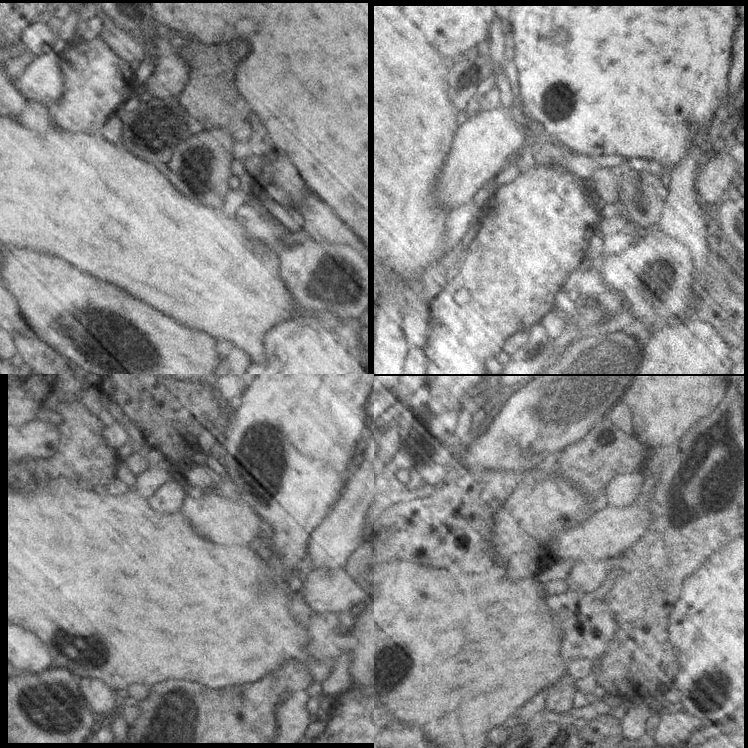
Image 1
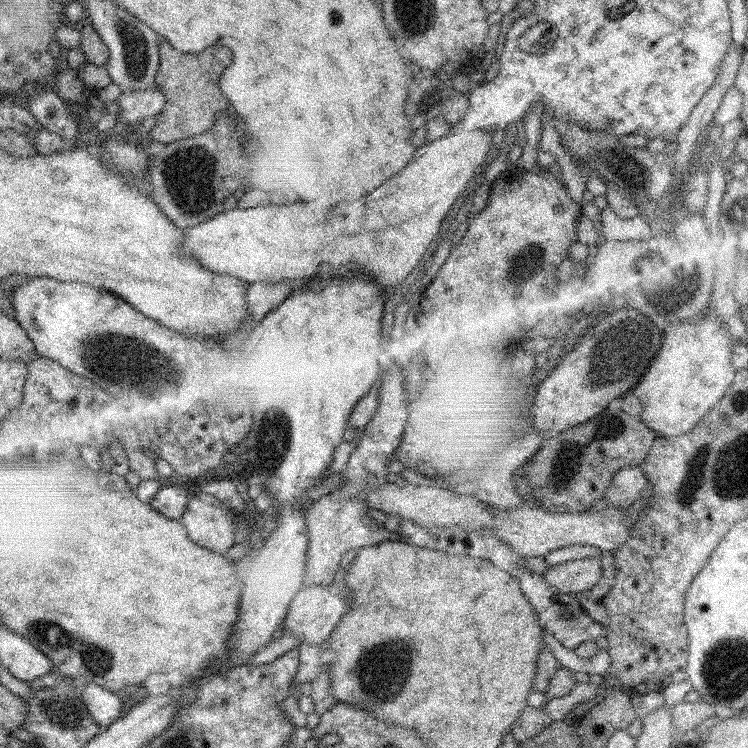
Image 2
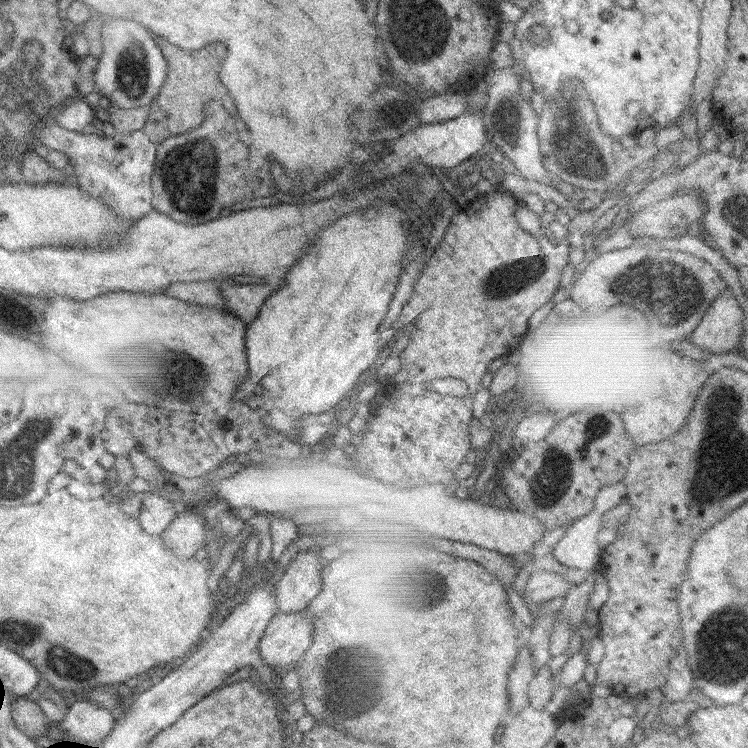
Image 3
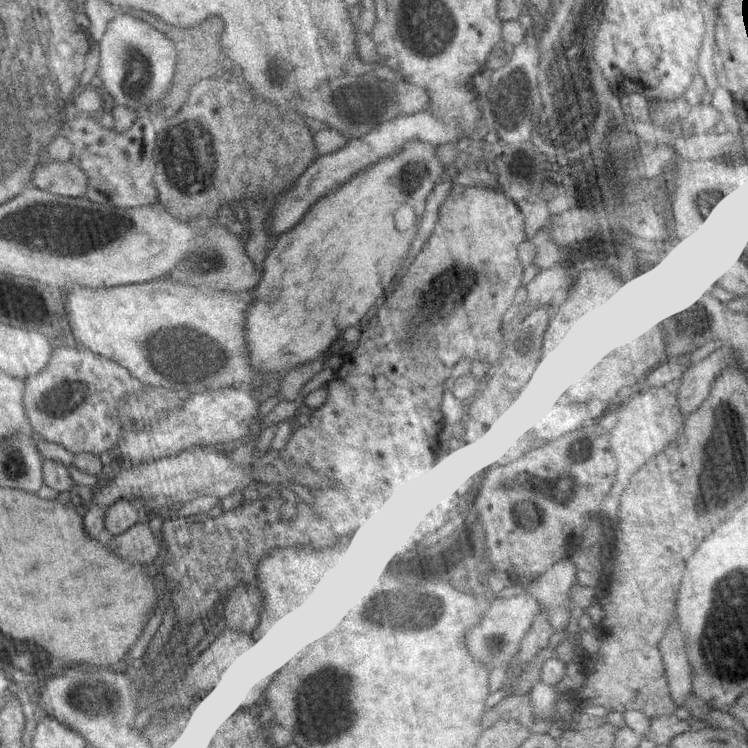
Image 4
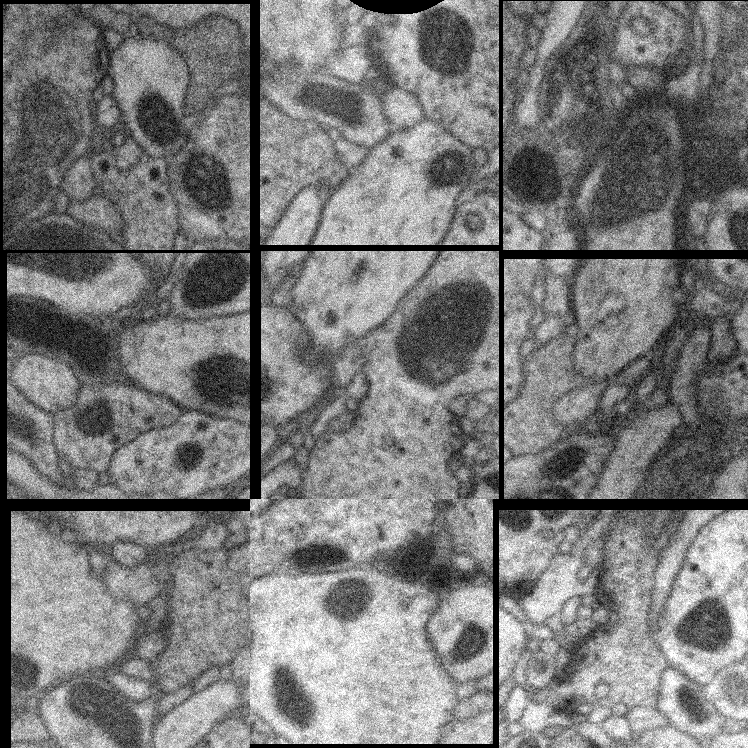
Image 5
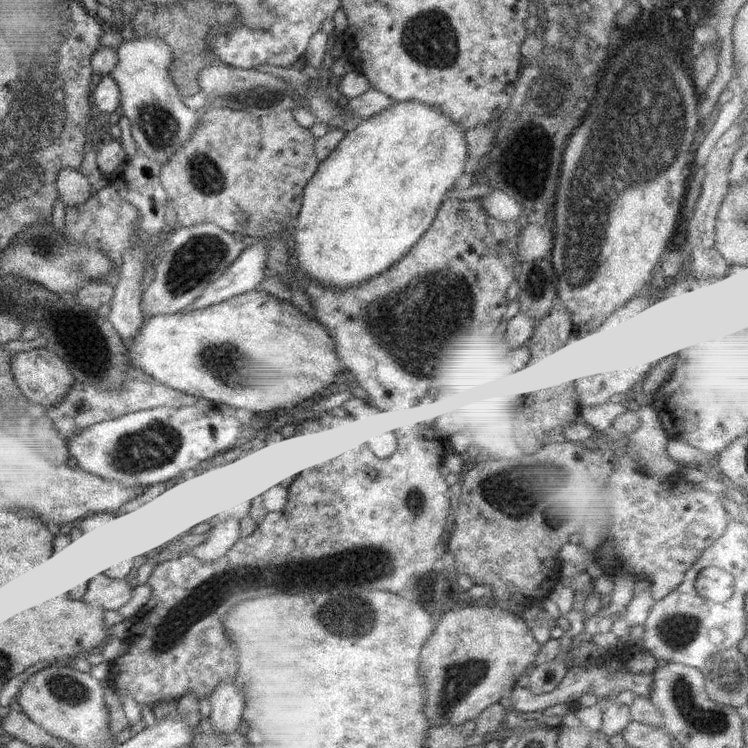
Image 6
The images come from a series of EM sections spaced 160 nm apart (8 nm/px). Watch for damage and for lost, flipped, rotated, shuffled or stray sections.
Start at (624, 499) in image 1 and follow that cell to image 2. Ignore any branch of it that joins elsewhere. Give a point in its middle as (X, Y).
(627, 486)

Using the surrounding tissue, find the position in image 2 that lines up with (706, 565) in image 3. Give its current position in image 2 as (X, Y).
(709, 564)

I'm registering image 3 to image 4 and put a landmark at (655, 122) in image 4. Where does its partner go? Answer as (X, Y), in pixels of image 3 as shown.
(651, 140)

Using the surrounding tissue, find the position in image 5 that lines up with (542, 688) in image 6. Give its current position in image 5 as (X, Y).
(536, 685)

